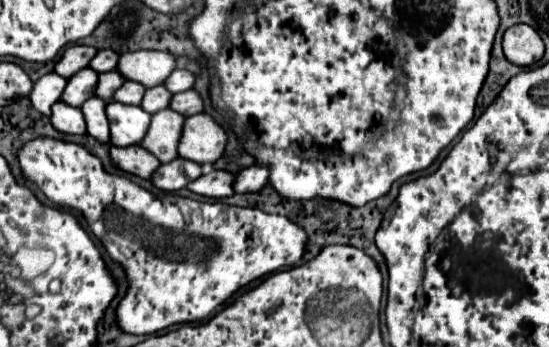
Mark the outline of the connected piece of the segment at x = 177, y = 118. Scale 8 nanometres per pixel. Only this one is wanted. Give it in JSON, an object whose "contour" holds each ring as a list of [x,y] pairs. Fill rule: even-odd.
{"contour":[[[172,109],[154,113],[144,139],[138,145],[150,151],[160,163],[174,161],[178,157],[176,147],[178,147],[178,139],[182,133],[182,125],[184,125],[184,115]]]}

